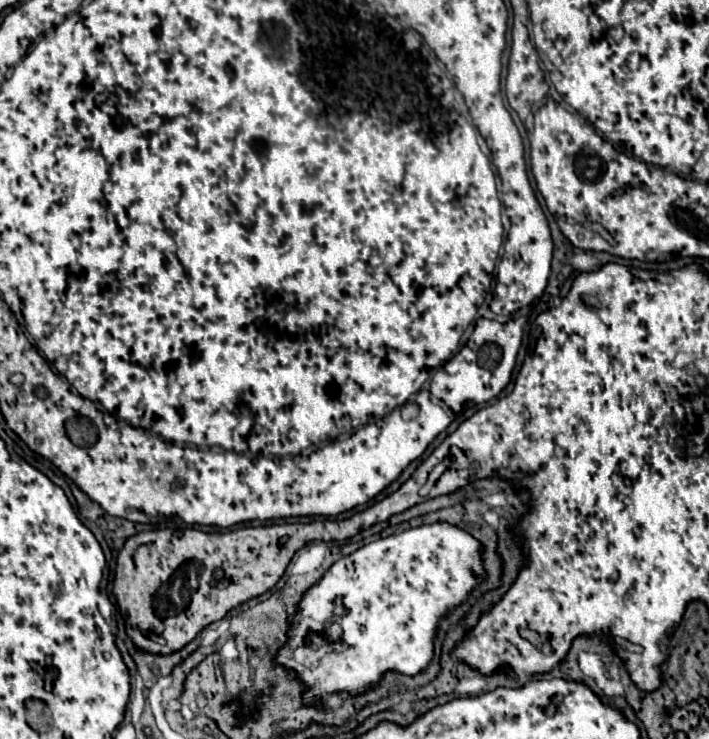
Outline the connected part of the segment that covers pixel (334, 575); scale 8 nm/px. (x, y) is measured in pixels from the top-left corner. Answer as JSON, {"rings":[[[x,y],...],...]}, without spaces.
{"rings":[[[438,521],[438,523],[420,525],[420,527],[402,531],[402,533],[398,533],[398,535],[390,535],[390,537],[384,537],[384,539],[376,539],[376,541],[372,541],[372,543],[360,547],[358,551],[354,551],[354,553],[350,553],[350,555],[338,559],[338,561],[322,575],[322,579],[320,579],[318,583],[314,583],[314,585],[306,591],[306,595],[302,595],[302,599],[298,601],[298,611],[296,611],[296,615],[302,613],[302,615],[310,615],[310,617],[330,617],[332,611],[334,611],[334,607],[336,607],[336,603],[340,603],[340,605],[342,605],[342,613],[344,613],[344,615],[340,617],[340,639],[348,645],[348,651],[344,651],[342,655],[338,655],[338,659],[334,659],[332,675],[326,675],[326,673],[322,673],[322,671],[310,671],[310,669],[298,665],[298,663],[288,655],[288,649],[286,649],[286,647],[282,647],[282,651],[278,651],[278,655],[274,655],[274,665],[276,665],[276,667],[284,667],[284,669],[288,669],[288,671],[292,671],[292,673],[296,675],[296,679],[304,685],[302,705],[304,705],[304,707],[314,707],[314,709],[326,709],[328,697],[334,695],[334,693],[346,693],[346,695],[350,695],[350,697],[354,697],[354,691],[366,693],[368,689],[378,687],[380,681],[382,681],[382,677],[384,677],[386,673],[402,673],[402,675],[418,675],[418,673],[422,673],[422,671],[430,665],[430,661],[432,661],[432,655],[434,655],[434,637],[436,637],[436,633],[438,633],[440,619],[446,615],[446,611],[450,611],[450,609],[454,609],[454,607],[466,603],[468,595],[486,579],[484,561],[482,561],[482,551],[484,551],[484,545],[482,545],[476,537],[472,537],[466,529],[456,527],[456,525],[452,525],[452,523],[446,523],[446,521]]]}

